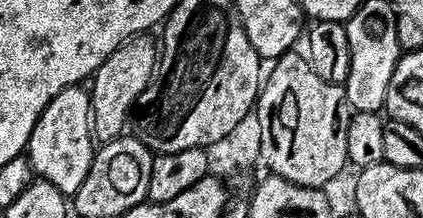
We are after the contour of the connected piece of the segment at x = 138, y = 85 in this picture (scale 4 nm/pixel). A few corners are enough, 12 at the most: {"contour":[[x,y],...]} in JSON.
{"contour":[[124,41],[91,78],[93,135],[122,136],[159,49]]}

